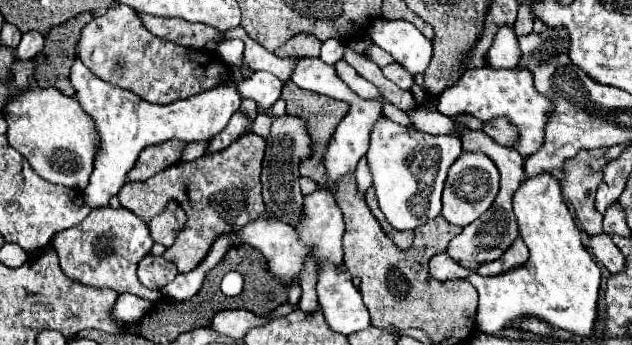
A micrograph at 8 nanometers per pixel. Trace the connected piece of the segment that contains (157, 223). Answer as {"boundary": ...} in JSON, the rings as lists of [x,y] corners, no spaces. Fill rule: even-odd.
{"boundary":[[[169,202],[167,208],[149,222],[149,232],[153,242],[171,246],[175,240],[175,234],[183,228],[183,224],[185,224],[183,208],[177,202]]]}

